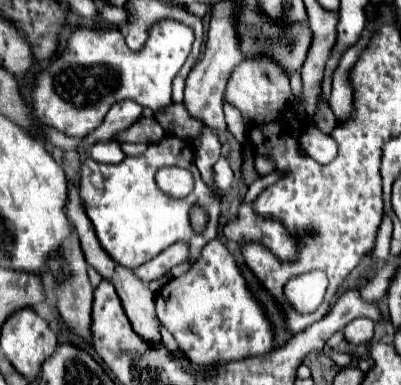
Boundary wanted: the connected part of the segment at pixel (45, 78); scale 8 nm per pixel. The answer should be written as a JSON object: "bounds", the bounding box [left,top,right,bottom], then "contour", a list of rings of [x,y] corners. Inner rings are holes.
{"bounds":[31,20,194,138],"contour":[[[163,20],[149,30],[145,48],[133,52],[117,30],[75,30],[67,50],[37,76],[31,88],[37,120],[69,136],[83,138],[103,122],[107,110],[117,100],[141,100],[153,112],[165,110],[173,104],[171,82],[185,64],[194,38],[193,30],[185,24]]]}

